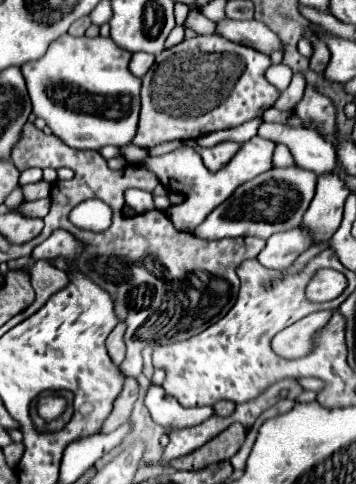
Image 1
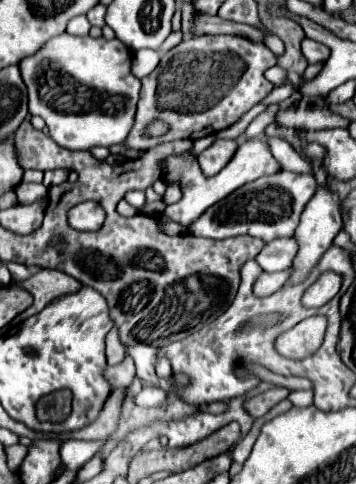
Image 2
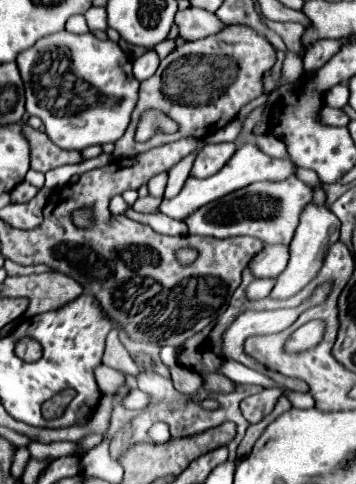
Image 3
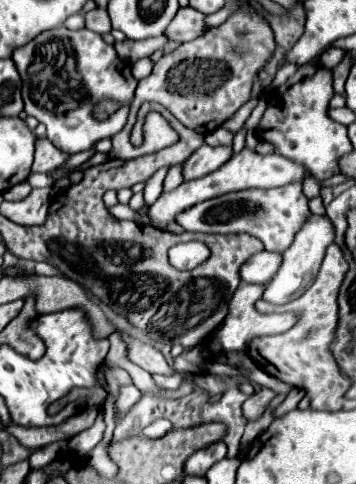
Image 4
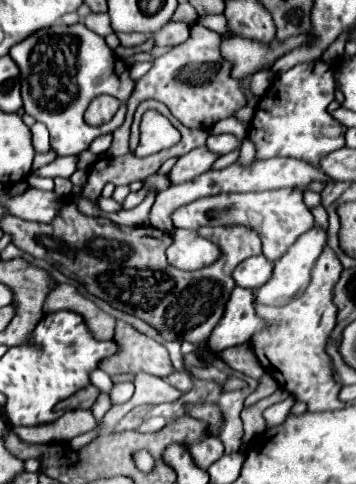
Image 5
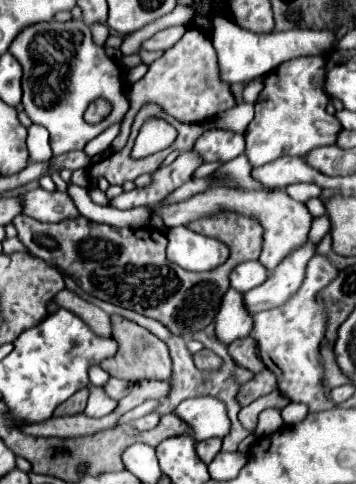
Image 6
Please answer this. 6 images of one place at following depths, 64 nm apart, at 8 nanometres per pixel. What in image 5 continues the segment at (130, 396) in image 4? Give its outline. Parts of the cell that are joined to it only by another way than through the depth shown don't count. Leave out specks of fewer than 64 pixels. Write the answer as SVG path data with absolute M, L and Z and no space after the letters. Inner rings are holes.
M120 382L120 384L112 386L110 400L112 400L112 404L122 404L122 402L130 400L132 394L134 394L134 384L132 382Z

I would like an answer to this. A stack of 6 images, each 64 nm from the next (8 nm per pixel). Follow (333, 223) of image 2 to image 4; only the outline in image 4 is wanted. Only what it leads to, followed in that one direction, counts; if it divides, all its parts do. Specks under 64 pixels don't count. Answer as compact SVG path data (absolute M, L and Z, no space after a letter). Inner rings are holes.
M312 216L310 222L304 224L304 228L296 234L292 246L282 254L282 264L280 264L276 276L264 288L262 300L270 302L270 304L286 304L286 302L302 296L308 290L308 284L312 284L312 280L316 278L320 260L324 258L324 252L330 242L334 242L332 222L326 216Z

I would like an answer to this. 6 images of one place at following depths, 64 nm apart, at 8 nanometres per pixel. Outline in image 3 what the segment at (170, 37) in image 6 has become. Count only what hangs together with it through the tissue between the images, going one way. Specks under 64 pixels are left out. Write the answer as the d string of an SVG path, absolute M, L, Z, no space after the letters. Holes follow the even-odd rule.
M192 6L176 12L176 26L178 26L178 36L188 42L206 38L206 36L218 32L220 28L224 28L224 24L220 20L216 20L216 16L212 12L204 12L204 10L192 8Z

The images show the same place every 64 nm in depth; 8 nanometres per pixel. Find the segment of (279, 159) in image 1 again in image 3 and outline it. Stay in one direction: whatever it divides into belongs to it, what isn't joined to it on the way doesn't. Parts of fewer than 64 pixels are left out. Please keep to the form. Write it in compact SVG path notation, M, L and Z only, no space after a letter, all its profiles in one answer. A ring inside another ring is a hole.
M262 134L262 136L256 136L256 146L264 152L264 154L268 154L268 156L274 156L274 158L288 158L288 154L284 152L284 146L276 140L276 138L272 138L272 136L268 136L268 134ZM296 168L296 176L298 176L304 184L308 184L312 190L316 190L316 188L320 186L320 180L318 180L318 176L316 176L312 170L302 170L302 168Z

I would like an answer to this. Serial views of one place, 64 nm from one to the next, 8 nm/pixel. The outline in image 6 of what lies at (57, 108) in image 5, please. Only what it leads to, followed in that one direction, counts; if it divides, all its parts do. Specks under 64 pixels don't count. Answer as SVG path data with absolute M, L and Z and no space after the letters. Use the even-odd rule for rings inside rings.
M50 20L50 22L30 24L12 40L8 52L14 54L16 60L24 68L24 76L22 76L22 90L24 90L22 106L24 106L24 112L28 114L28 118L34 124L40 124L50 132L50 146L52 146L54 154L64 154L64 152L70 152L70 150L82 150L92 138L96 138L100 132L104 132L110 124L120 122L124 118L124 114L128 110L128 100L124 98L126 84L124 84L122 68L106 56L102 46L96 46L92 42L90 28L82 20L68 20L68 22ZM98 98L108 100L112 110L102 122L88 124L84 120L84 112L86 112L88 104L98 100Z

